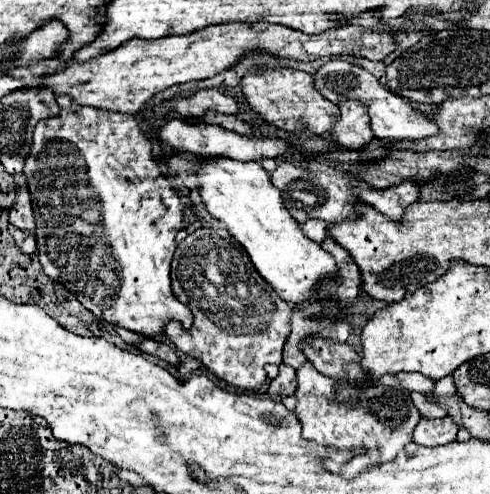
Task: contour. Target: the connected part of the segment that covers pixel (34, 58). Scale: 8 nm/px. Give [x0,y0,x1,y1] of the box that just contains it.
[5,21,67,67]

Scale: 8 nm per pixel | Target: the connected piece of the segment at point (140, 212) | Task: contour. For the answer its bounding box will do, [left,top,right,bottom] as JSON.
[23,113,193,339]

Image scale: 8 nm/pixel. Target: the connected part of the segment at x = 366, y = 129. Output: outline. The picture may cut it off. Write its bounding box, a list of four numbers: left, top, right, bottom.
[331,101,375,149]

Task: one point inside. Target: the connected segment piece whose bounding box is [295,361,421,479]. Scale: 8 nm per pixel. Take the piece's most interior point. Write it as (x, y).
(382, 420)

